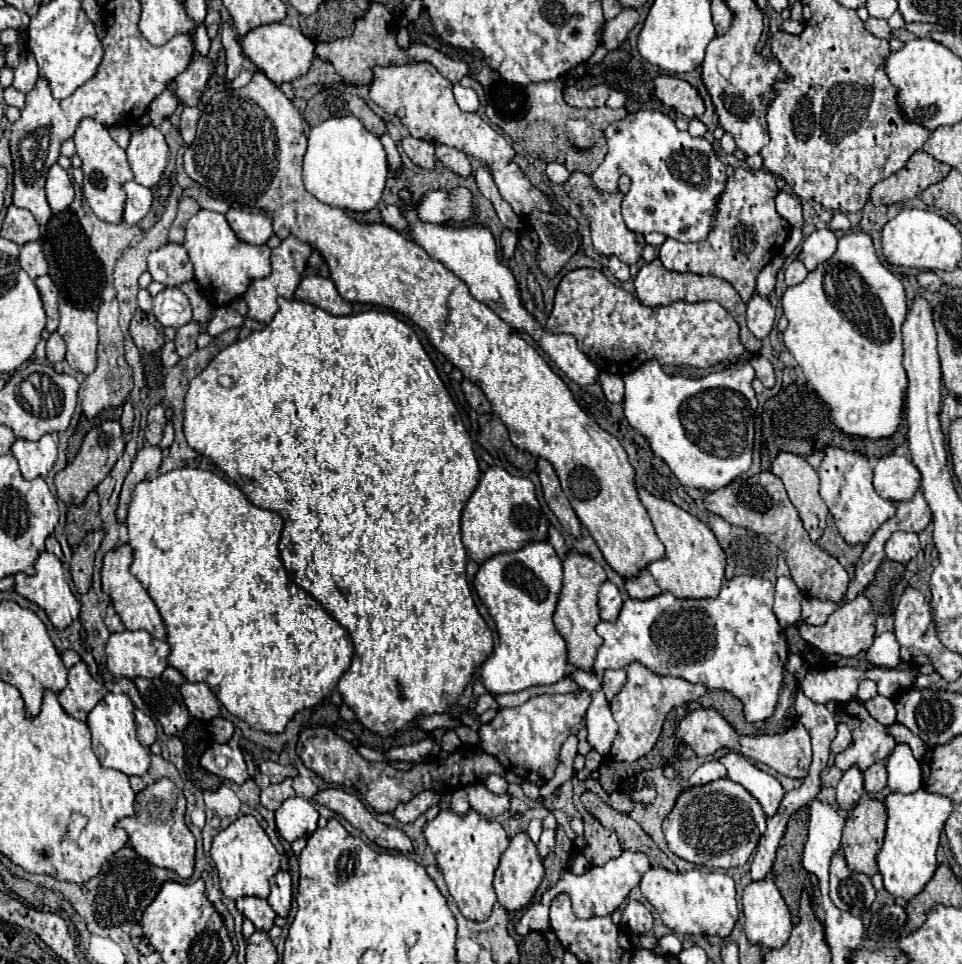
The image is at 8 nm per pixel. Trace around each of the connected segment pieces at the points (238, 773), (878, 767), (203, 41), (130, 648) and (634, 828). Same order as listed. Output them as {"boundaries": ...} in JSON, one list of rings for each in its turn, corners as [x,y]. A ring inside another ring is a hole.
{"boundaries":[[[[214,743],[210,749],[206,749],[206,753],[200,759],[200,765],[210,773],[238,785],[250,777],[246,771],[242,751],[238,747],[230,747],[228,743]]],[[[874,763],[862,775],[864,775],[864,789],[868,793],[878,793],[878,791],[882,791],[886,787],[888,773],[884,771],[884,763]]],[[[200,23],[200,27],[196,29],[196,51],[198,51],[200,55],[206,55],[208,49],[210,49],[210,37],[208,37],[208,33],[206,33],[206,25]]],[[[122,631],[112,633],[106,643],[106,665],[116,677],[154,679],[168,667],[168,653],[168,643],[152,639],[148,631]]],[[[584,791],[582,793],[582,805],[588,809],[588,813],[592,813],[606,829],[612,829],[624,851],[640,851],[644,855],[648,855],[650,865],[654,867],[664,867],[668,871],[676,871],[676,865],[654,845],[654,841],[642,831],[642,827],[630,819],[626,813],[618,813],[612,807],[608,807],[598,795]]]]}

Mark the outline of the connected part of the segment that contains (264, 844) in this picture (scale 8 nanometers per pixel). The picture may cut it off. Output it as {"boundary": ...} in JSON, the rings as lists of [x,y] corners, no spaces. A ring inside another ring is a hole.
{"boundary":[[[242,815],[232,825],[222,829],[212,841],[210,857],[218,869],[220,887],[226,897],[240,899],[240,897],[254,895],[266,899],[270,895],[268,881],[280,869],[280,857],[254,815]]]}

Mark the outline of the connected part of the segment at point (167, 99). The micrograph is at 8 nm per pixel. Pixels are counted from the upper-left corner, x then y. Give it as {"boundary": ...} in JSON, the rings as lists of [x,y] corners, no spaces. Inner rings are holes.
{"boundary":[[[166,89],[160,97],[156,97],[152,103],[150,103],[150,111],[148,111],[148,117],[152,119],[152,125],[154,127],[158,127],[164,119],[168,119],[172,113],[174,113],[174,109],[176,109],[176,99],[174,99],[174,95]]]}

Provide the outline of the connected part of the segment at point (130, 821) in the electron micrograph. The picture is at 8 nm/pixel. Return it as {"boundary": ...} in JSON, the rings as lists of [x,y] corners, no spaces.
{"boundary":[[[160,779],[148,785],[144,791],[136,793],[134,807],[134,817],[124,817],[118,821],[118,827],[122,827],[128,833],[132,849],[150,863],[156,863],[164,869],[172,869],[182,879],[188,879],[194,871],[194,835],[184,823],[186,799],[182,791],[170,779]]]}

